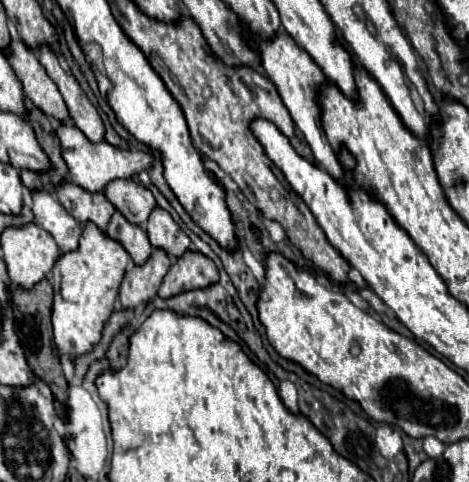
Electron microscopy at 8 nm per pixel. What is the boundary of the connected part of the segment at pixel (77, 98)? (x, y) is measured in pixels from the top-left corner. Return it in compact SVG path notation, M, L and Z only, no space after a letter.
M41 48L39 50L39 62L45 66L49 78L57 84L73 124L93 142L103 142L105 140L105 126L103 120L99 116L99 112L95 110L95 106L89 102L89 98L85 96L85 92L79 88L77 80L67 74L61 64L59 58L49 50L49 48Z

